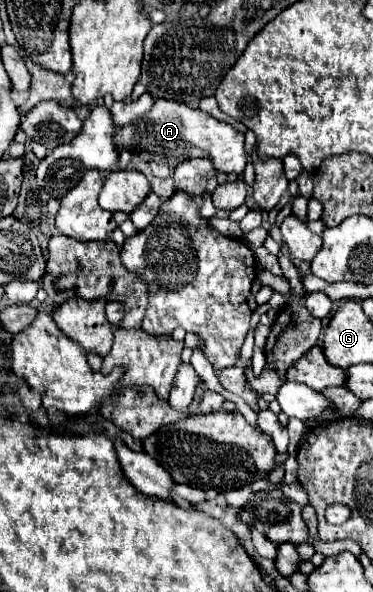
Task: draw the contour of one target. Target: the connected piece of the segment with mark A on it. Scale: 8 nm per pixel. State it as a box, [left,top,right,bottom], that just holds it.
[115,99,245,175]

